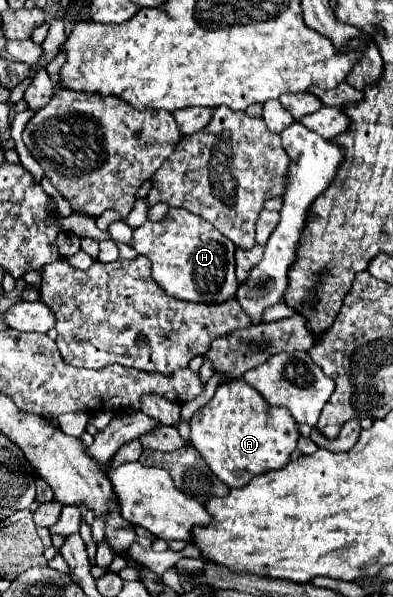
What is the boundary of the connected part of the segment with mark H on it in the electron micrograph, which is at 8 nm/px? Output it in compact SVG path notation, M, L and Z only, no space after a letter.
M169 209L167 217L159 223L145 221L141 227L133 231L131 247L145 255L153 263L153 279L177 299L193 301L193 303L223 303L227 299L235 297L237 291L237 279L235 279L235 245L231 239L227 239L219 229L215 229L211 223L201 219L199 215L193 215L185 209Z

